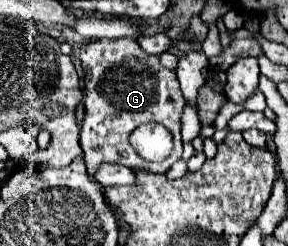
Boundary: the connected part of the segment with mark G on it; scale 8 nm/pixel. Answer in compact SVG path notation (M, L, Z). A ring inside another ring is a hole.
M131 38L87 42L79 50L79 60L85 70L85 118L81 122L79 142L87 172L93 176L101 162L115 162L129 168L145 168L165 174L183 154L181 114L185 100L175 70L161 66L159 56L147 54ZM145 122L159 122L173 134L173 150L163 162L143 160L129 144L131 132Z

